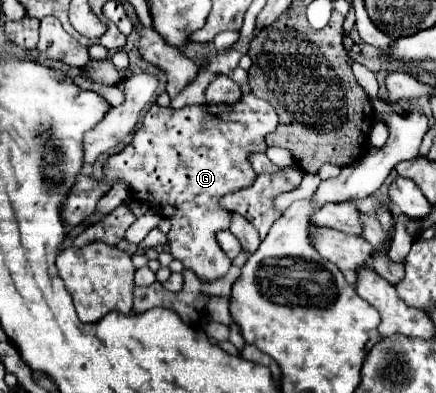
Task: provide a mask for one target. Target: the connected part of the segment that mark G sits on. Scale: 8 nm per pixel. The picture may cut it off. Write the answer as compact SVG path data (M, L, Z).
M253 93L231 105L189 105L171 109L155 103L145 113L133 141L121 153L107 159L103 181L95 181L83 173L77 177L75 187L61 207L63 221L67 227L85 221L95 211L101 195L105 195L117 179L123 179L129 189L135 191L137 199L151 203L161 216L171 217L167 239L173 257L179 259L185 269L195 271L201 281L215 281L231 267L231 259L221 251L215 239L217 231L229 229L229 213L217 213L219 199L229 191L253 183L255 171L247 155L251 151L265 151L265 135L275 127L275 109Z

